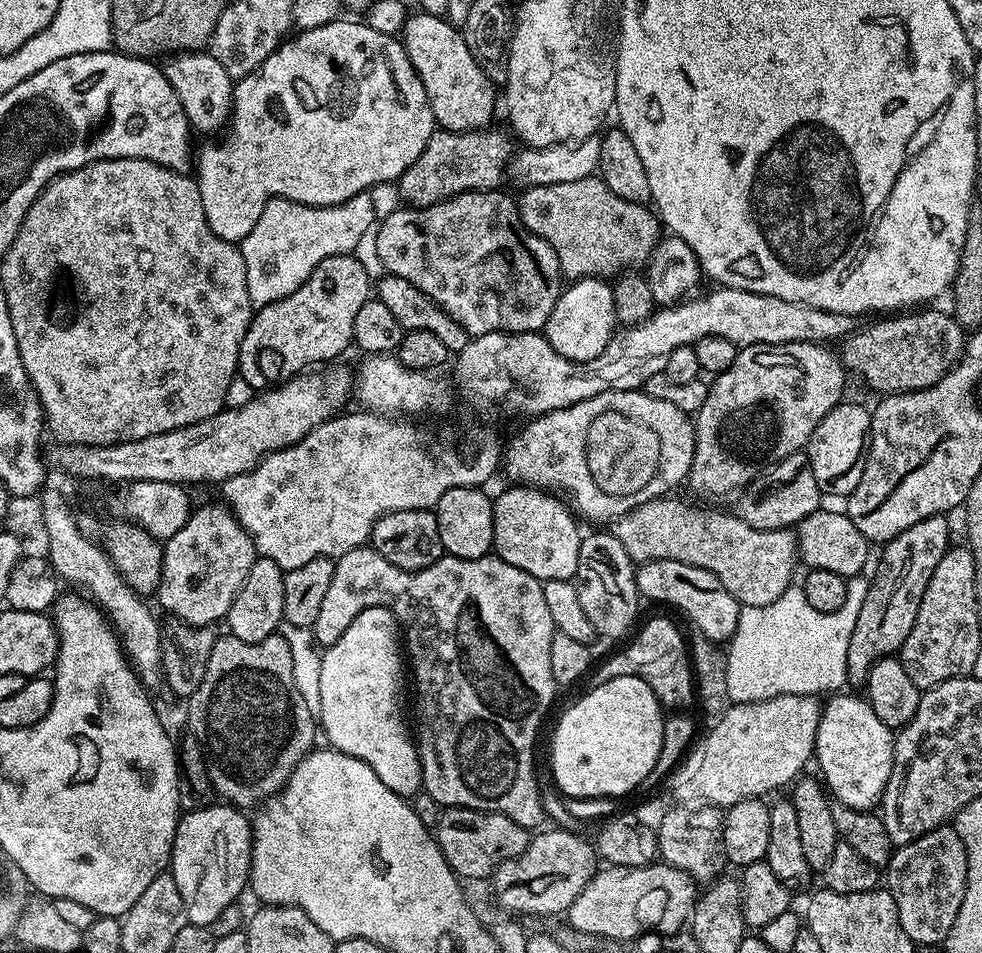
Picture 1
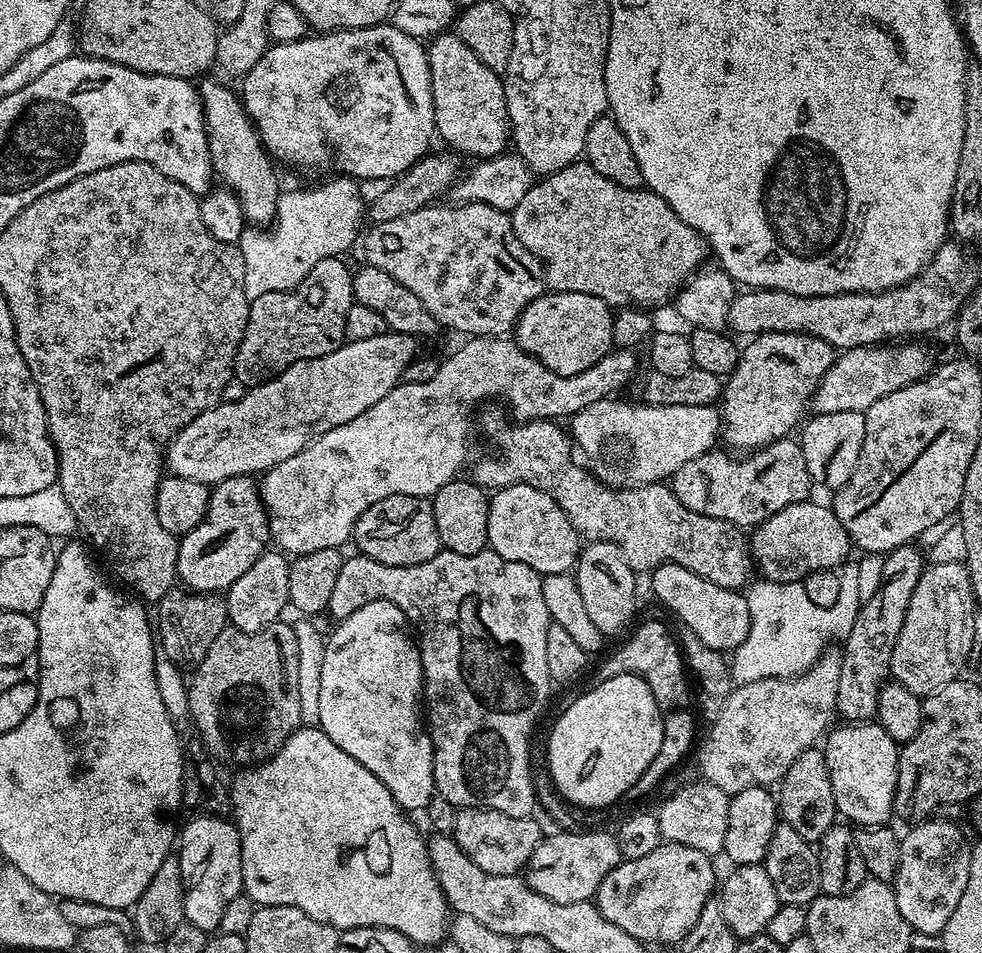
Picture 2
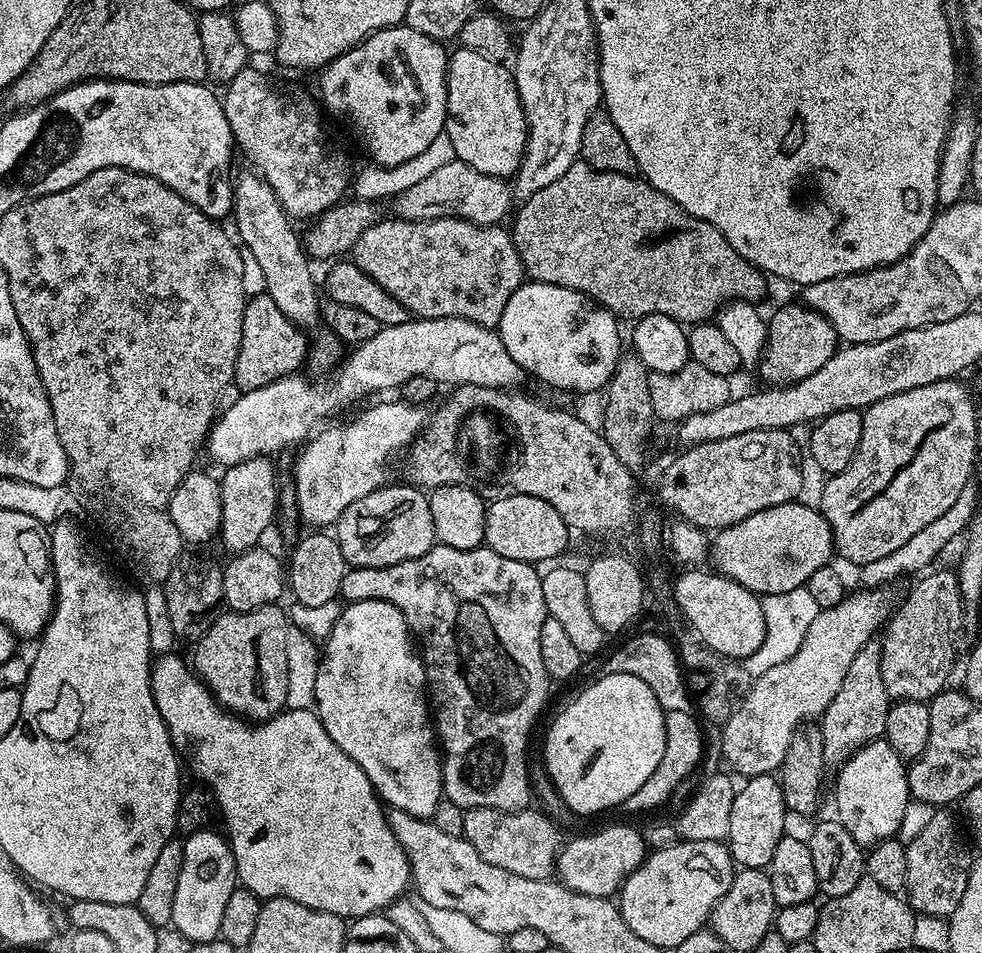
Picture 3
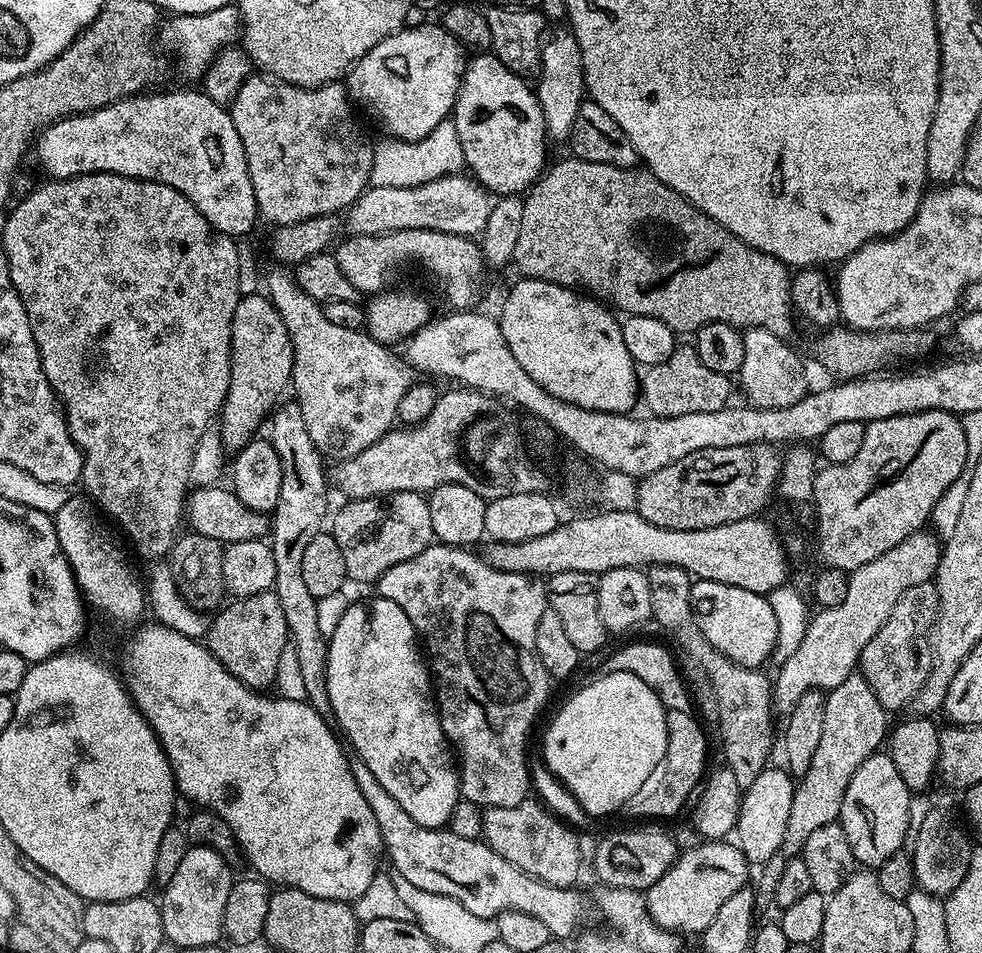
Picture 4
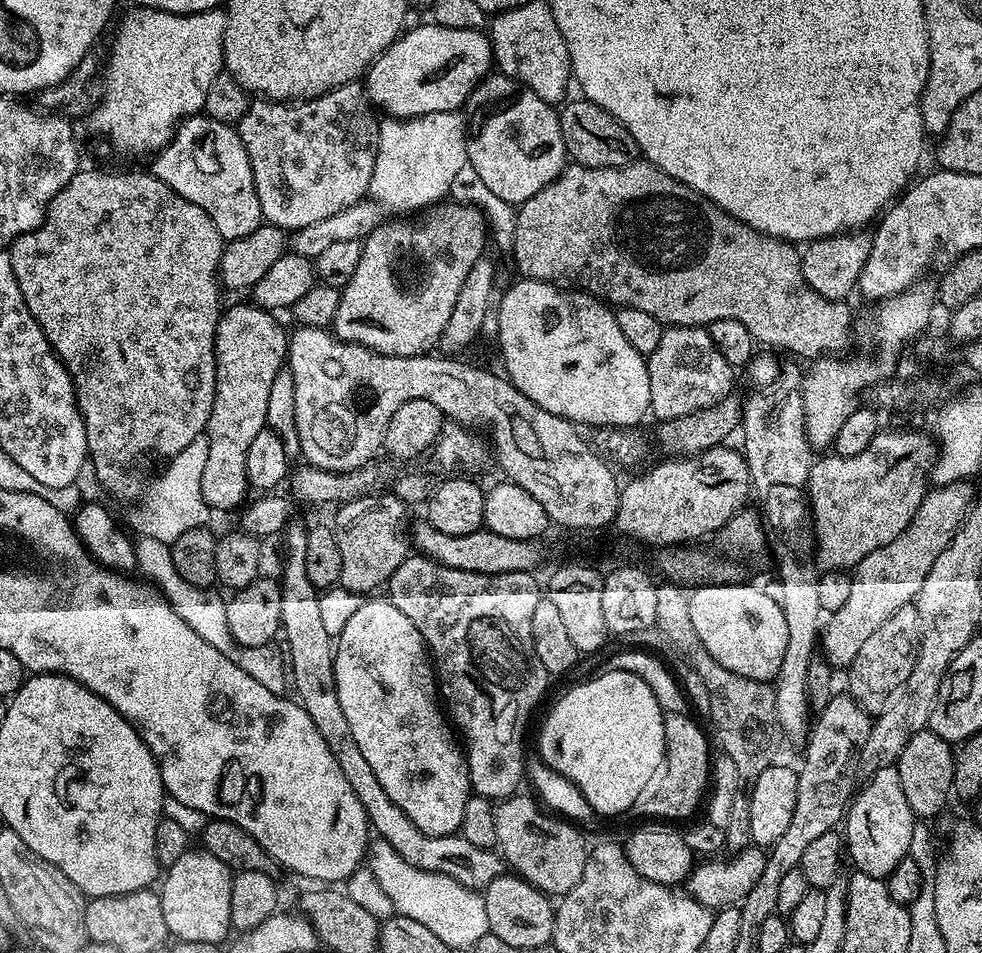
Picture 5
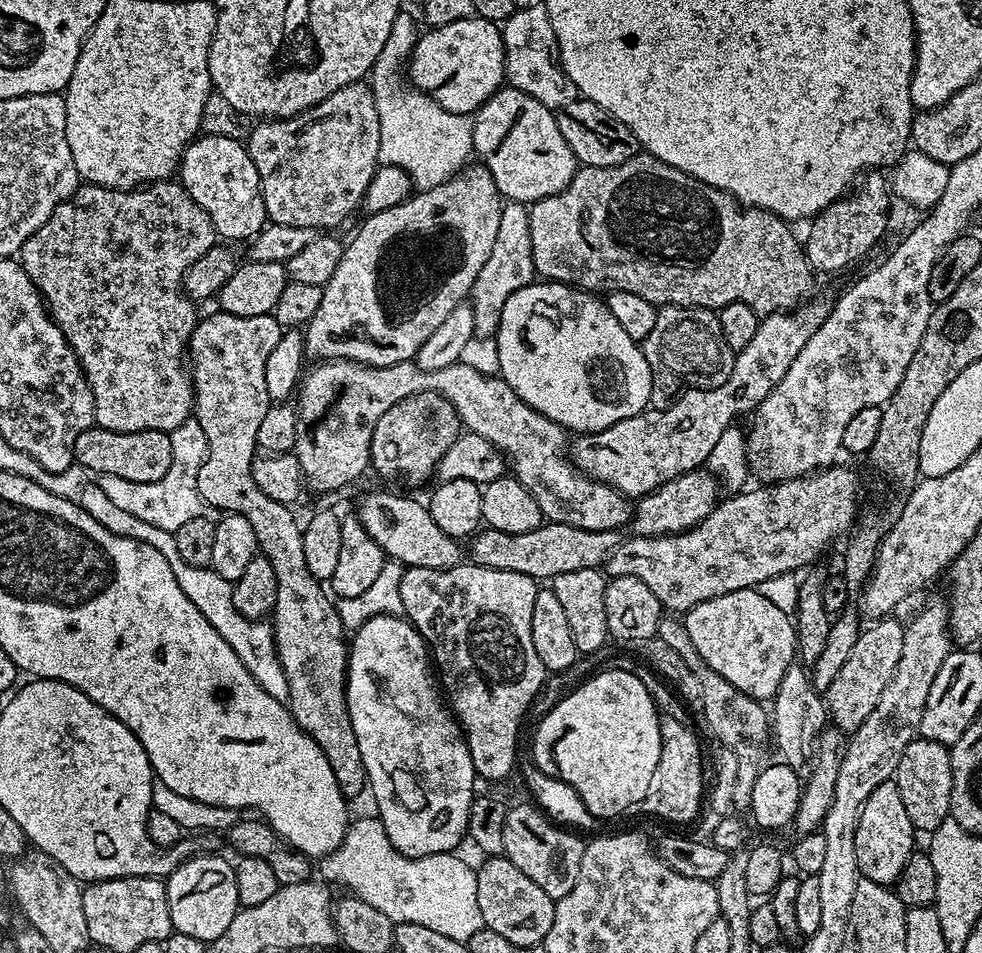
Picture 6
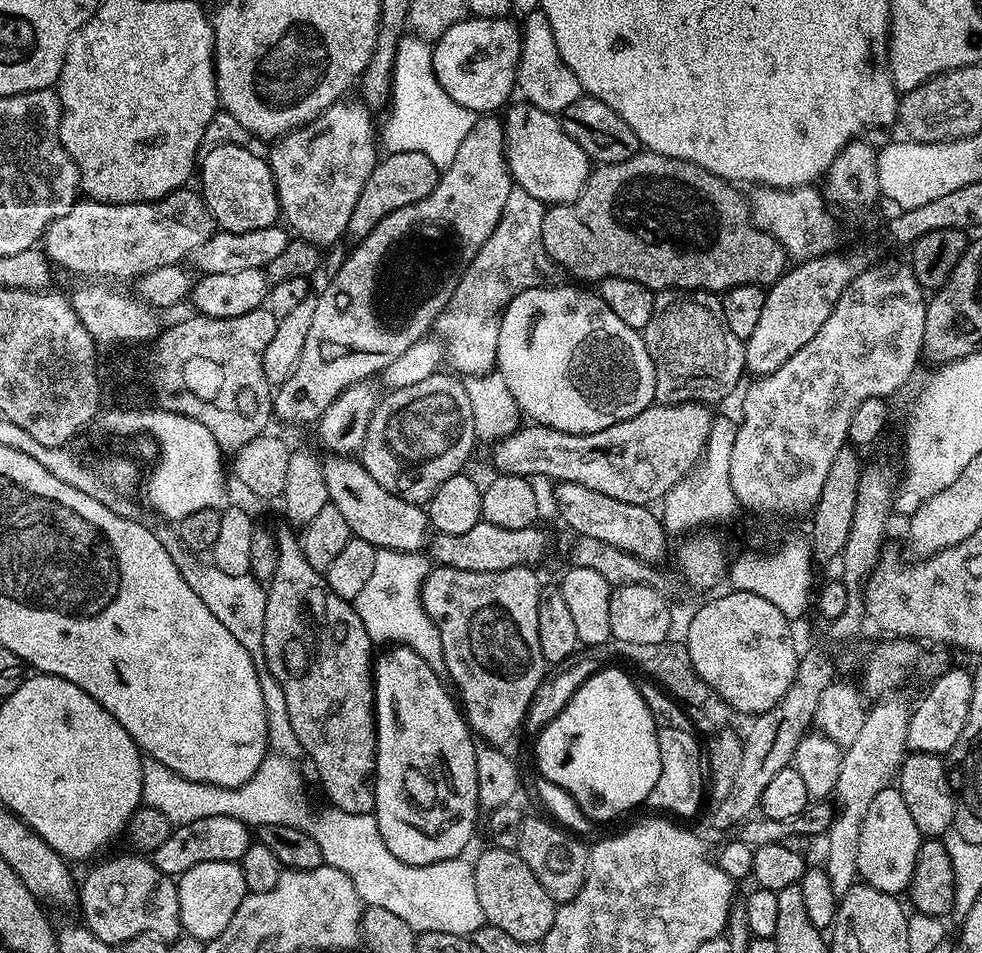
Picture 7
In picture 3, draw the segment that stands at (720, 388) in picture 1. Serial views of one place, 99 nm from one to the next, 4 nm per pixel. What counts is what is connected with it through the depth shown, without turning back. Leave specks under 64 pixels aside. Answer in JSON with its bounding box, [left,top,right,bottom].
[759,303,838,386]

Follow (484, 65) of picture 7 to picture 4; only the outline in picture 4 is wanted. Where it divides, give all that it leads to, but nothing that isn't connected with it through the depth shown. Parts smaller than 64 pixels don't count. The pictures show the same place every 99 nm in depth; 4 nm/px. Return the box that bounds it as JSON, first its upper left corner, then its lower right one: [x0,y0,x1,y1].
[346,23,466,140]

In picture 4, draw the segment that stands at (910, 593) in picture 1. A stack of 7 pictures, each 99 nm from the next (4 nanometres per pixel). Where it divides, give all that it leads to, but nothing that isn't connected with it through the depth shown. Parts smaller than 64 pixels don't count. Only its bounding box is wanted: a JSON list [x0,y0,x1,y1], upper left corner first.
[754,671,890,905]

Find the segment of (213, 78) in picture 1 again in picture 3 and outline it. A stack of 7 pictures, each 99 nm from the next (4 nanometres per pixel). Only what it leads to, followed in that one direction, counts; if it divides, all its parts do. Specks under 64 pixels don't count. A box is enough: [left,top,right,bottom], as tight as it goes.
[231,171,320,330]

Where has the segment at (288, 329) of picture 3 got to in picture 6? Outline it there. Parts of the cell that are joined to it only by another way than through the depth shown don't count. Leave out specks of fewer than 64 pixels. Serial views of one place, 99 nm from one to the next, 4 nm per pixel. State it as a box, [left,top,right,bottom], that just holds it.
[186,310,368,798]

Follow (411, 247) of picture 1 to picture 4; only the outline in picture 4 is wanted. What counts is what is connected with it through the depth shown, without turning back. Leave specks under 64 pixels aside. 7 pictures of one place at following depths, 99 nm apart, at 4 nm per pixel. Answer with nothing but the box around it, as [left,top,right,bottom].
[334,230,486,310]

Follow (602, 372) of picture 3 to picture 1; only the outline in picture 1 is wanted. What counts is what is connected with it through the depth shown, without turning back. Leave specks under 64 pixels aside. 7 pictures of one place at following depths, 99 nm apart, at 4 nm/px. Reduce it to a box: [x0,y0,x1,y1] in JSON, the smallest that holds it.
[542,276,618,364]

